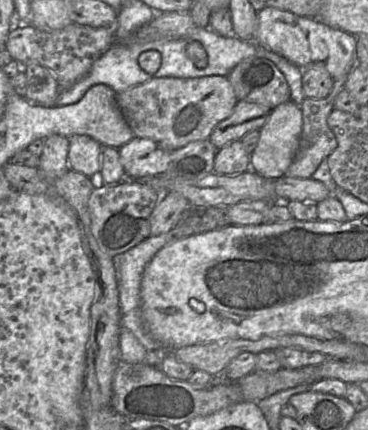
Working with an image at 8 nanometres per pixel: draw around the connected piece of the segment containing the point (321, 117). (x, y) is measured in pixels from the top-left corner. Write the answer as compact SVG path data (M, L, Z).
M347 75L334 78L332 90L325 98L304 98L300 105L302 112L302 132L298 149L284 176L301 179L310 178L320 165L321 161L327 158L337 147L337 139L329 128L327 119L331 111L334 109L335 97L345 88L346 79Z

